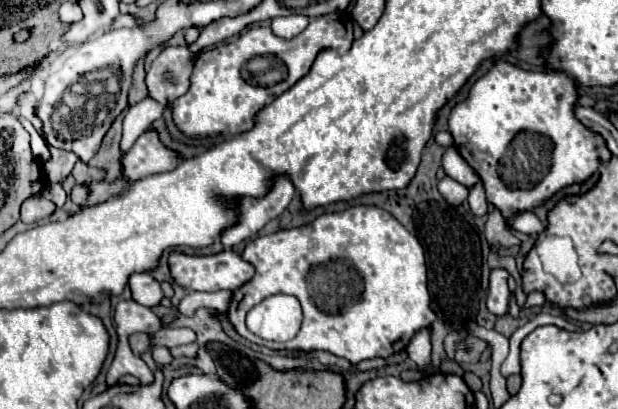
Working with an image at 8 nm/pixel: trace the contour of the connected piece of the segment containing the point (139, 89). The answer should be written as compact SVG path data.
M137 64L137 72L133 74L133 88L129 92L129 106L141 102L143 98L147 98L147 84L145 84L145 72L143 72L143 64Z

